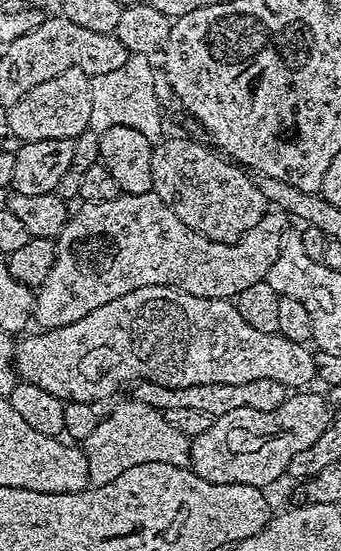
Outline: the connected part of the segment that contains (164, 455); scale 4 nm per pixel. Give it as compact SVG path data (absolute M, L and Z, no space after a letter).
M141 401L117 403L113 404L115 407L107 415L103 414L99 418L96 429L92 429L84 444L93 486L108 485L108 481L116 481L120 473L132 469L132 465L144 465L148 461L164 461L164 465L189 467L190 439L180 433L180 429L172 429L163 412Z

